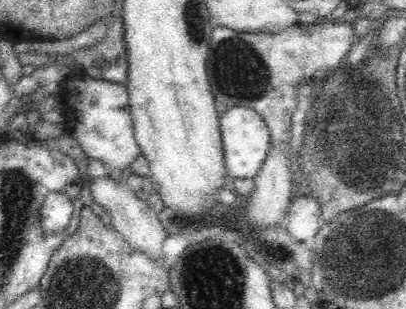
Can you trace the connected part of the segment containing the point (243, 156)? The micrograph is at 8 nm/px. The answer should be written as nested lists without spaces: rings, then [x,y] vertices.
[[[233,107],[219,115],[223,150],[225,153],[225,167],[230,180],[257,177],[259,169],[263,167],[272,149],[271,134],[263,116],[253,108]]]

